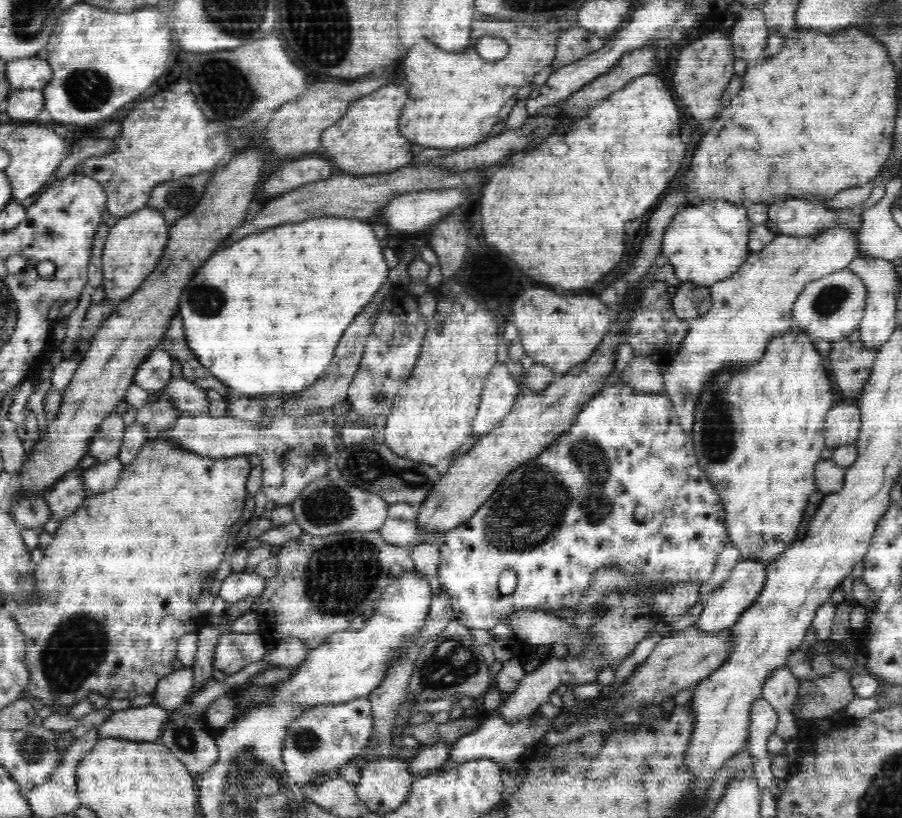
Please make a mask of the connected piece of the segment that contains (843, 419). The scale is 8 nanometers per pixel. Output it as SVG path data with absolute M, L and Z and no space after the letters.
M856 403L832 407L825 418L825 448L836 450L838 446L855 443L860 429L861 412Z

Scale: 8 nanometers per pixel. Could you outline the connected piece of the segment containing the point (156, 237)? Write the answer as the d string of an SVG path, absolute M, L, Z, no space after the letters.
M147 206L127 217L119 218L110 228L103 251L104 279L101 284L106 294L106 305L128 299L156 269L168 245L170 225L158 209Z

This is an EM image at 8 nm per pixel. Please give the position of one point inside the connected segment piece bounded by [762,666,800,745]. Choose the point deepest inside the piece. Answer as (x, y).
(781, 687)

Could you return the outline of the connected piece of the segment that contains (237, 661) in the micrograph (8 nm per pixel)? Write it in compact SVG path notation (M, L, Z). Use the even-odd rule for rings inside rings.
M230 632L220 636L216 644L214 670L218 669L227 675L242 670L244 666L258 662L268 651L267 643L259 632L244 634Z

